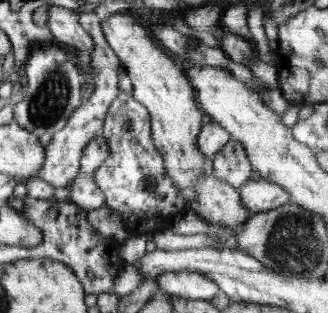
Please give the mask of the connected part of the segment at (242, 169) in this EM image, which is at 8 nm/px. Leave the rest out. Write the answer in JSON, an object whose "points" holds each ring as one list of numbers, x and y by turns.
{"points":[[232,139,214,156,211,170,217,178,238,191,245,181,260,180,259,174,250,165,243,145]]}

